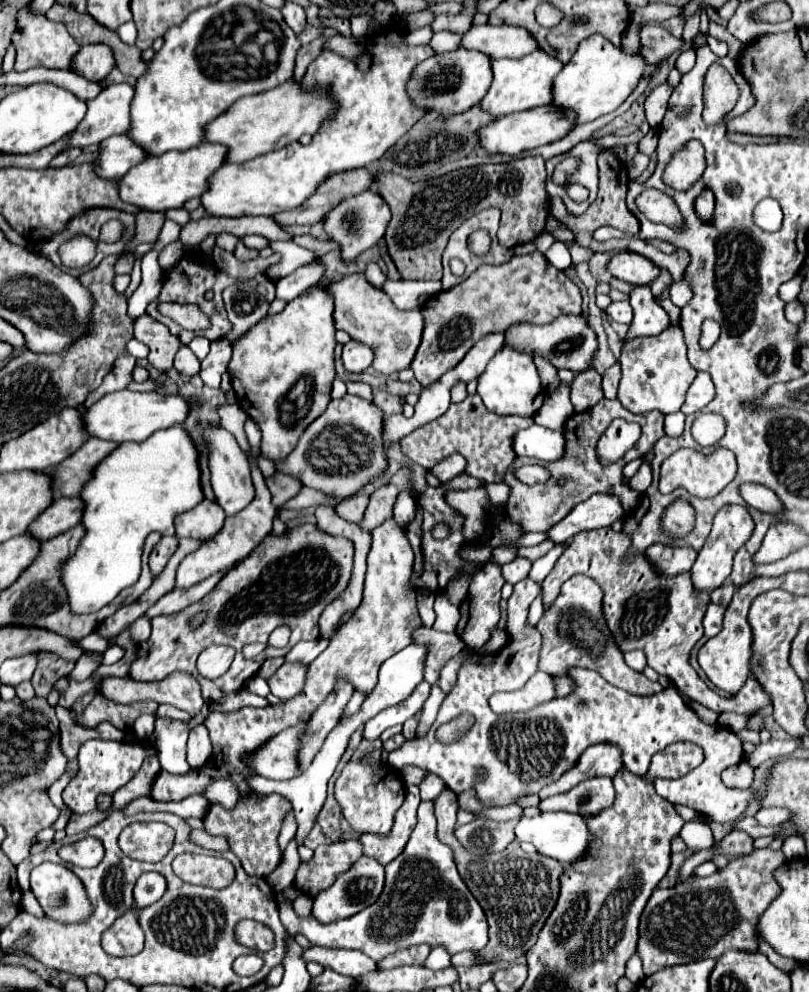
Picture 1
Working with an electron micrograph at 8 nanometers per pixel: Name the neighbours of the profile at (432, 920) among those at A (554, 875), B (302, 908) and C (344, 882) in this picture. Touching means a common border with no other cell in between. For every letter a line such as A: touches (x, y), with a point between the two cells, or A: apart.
A: touches (460, 875)
B: touches (297, 914)
C: touches (359, 910)

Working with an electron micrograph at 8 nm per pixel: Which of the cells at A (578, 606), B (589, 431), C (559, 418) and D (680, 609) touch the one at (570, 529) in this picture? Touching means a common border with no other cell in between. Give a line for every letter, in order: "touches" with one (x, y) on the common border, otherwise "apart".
A: apart
B: touches (585, 500)
C: apart
D: touches (587, 530)

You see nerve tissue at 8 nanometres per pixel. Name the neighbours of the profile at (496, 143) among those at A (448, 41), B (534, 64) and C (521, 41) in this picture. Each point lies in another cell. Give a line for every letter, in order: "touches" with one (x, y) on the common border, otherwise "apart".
A: apart
B: touches (523, 110)
C: apart

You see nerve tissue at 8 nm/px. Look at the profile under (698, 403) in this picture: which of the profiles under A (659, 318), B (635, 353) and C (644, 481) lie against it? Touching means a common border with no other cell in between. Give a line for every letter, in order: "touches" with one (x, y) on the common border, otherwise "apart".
A: apart
B: touches (687, 390)
C: apart

